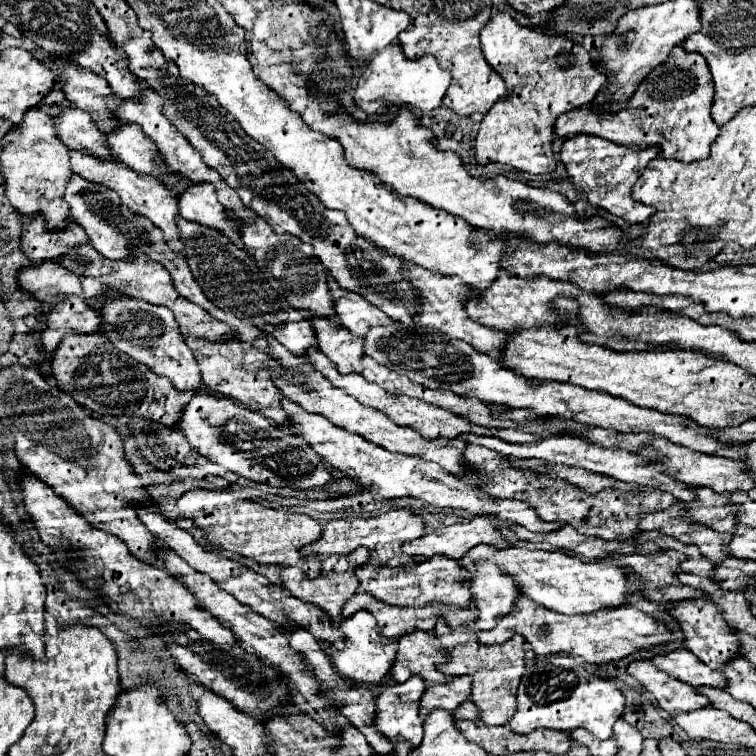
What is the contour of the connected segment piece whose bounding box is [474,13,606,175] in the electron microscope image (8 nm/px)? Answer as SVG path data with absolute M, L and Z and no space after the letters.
M498 13L496 17L490 19L490 23L480 31L480 43L486 61L506 81L508 97L504 99L504 103L496 103L484 115L480 123L480 131L474 141L476 161L478 163L498 161L502 165L510 165L518 171L526 171L532 175L552 173L556 169L552 139L554 139L554 123L558 115L576 109L580 105L590 105L596 93L606 85L606 75L594 67L588 51L582 45L576 45L560 35L544 35L534 31L532 27L522 27L508 13Z

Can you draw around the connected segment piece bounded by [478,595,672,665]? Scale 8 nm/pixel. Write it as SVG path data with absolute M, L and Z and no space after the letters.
M526 595L518 597L512 611L498 621L498 625L490 631L478 631L478 643L494 645L508 641L514 633L520 633L536 655L572 655L586 663L608 663L618 661L636 649L648 649L660 643L672 641L664 623L654 621L650 615L638 611L636 607L622 605L606 611L596 611L590 615L562 615L554 613L546 607L536 605Z

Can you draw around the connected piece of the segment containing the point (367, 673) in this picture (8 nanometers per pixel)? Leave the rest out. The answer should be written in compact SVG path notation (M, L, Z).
M358 611L350 619L336 621L336 627L344 633L344 649L326 647L332 667L340 673L340 677L350 679L354 683L380 683L382 677L390 671L394 663L394 655L398 649L396 639L388 639L376 625L376 619L368 611Z

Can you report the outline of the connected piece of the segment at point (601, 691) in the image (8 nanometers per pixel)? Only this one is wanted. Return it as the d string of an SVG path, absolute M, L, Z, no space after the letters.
M574 671L574 675L578 675L578 683L570 687L570 695L566 695L566 699L554 699L554 703L522 703L522 707L518 707L510 717L508 727L522 735L542 727L566 733L582 727L596 735L598 739L608 739L612 735L612 725L622 715L624 695L614 683L592 675L590 671Z

